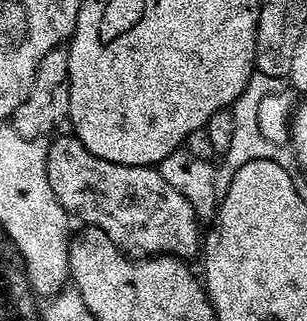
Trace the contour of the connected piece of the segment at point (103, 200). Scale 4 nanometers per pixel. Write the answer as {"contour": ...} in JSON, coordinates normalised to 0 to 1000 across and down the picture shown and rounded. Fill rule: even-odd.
{"contour":[[[186,421],[186,436],[153,452],[153,530],[166,589],[225,676],[251,673],[283,707],[332,717],[420,801],[616,804],[655,782],[658,698],[632,667],[632,642],[528,555],[521,533],[495,517],[375,511],[319,492],[244,421],[218,421]]]}

